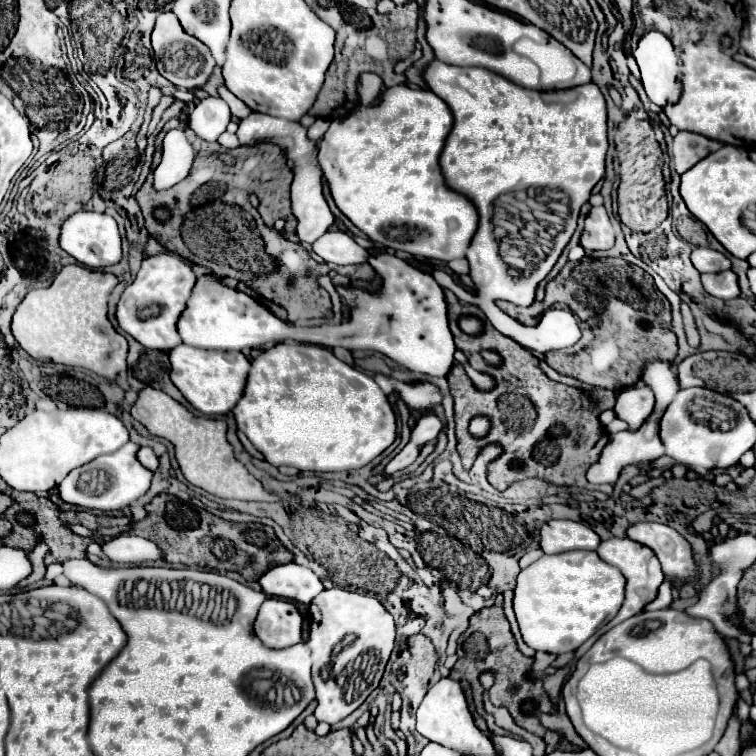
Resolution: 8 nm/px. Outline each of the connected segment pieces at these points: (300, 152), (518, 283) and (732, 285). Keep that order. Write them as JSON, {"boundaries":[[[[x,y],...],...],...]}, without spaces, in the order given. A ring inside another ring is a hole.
{"boundaries":[[[[251,112],[247,118],[243,118],[239,122],[237,138],[243,146],[253,146],[255,142],[269,140],[269,142],[281,146],[283,152],[287,154],[287,158],[295,160],[295,168],[293,168],[295,178],[293,178],[290,187],[291,210],[293,210],[293,216],[299,222],[297,224],[297,236],[301,238],[301,242],[313,244],[335,222],[335,216],[325,202],[322,186],[323,173],[319,164],[317,164],[317,144],[307,138],[307,128],[303,128],[299,122]]],[[[433,60],[423,68],[423,80],[427,82],[429,90],[435,92],[441,100],[447,102],[447,106],[453,112],[453,130],[445,140],[445,148],[439,156],[439,166],[445,178],[445,184],[453,190],[463,194],[473,202],[473,206],[479,212],[479,228],[471,240],[471,246],[467,250],[467,260],[471,266],[471,278],[473,278],[474,292],[461,291],[458,299],[463,303],[476,305],[485,314],[489,322],[494,322],[494,307],[490,308],[490,303],[496,300],[509,300],[517,306],[531,306],[535,300],[535,288],[537,284],[551,272],[555,266],[557,258],[561,256],[563,248],[571,240],[575,226],[577,226],[577,216],[579,208],[589,200],[589,194],[593,186],[603,178],[605,174],[605,154],[607,154],[607,108],[605,108],[605,98],[601,90],[589,82],[585,86],[569,88],[569,90],[549,90],[549,92],[539,92],[531,88],[523,88],[511,80],[507,80],[501,74],[495,74],[485,68],[461,68],[453,64],[445,64],[441,60]],[[531,186],[537,188],[553,188],[553,190],[563,190],[569,200],[571,200],[571,216],[565,222],[563,232],[557,234],[553,240],[553,248],[549,256],[539,262],[539,266],[527,278],[515,278],[509,274],[505,268],[505,262],[499,256],[497,240],[493,236],[493,202],[511,190],[527,190]]],[[[725,270],[717,274],[701,274],[701,282],[703,288],[719,300],[733,300],[741,294],[737,284],[737,274],[733,270]]]]}

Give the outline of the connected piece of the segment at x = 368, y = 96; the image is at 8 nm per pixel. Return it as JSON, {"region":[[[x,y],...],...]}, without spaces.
{"region":[[[365,72],[359,76],[359,86],[357,86],[357,92],[359,92],[359,100],[363,106],[369,106],[377,100],[377,96],[383,92],[383,80],[381,76],[373,74],[373,72]]]}

